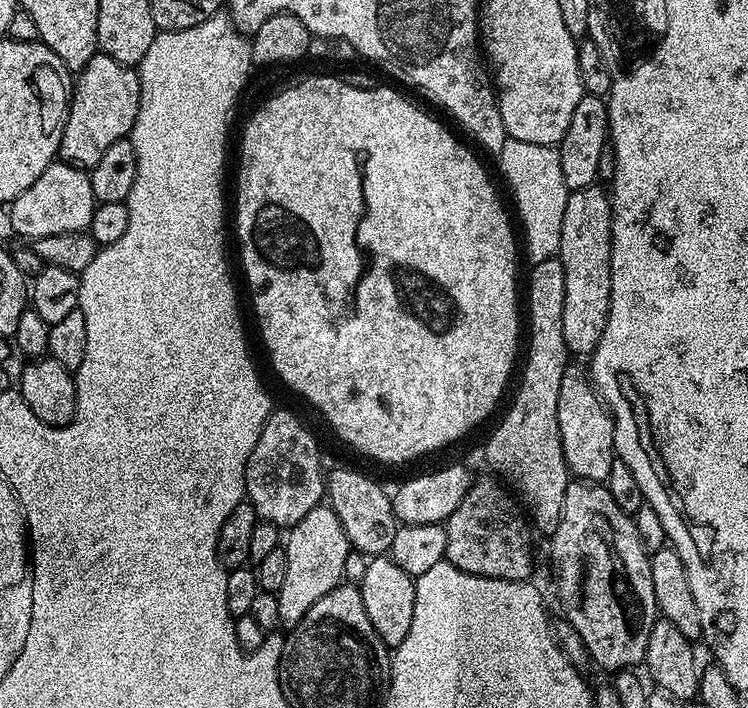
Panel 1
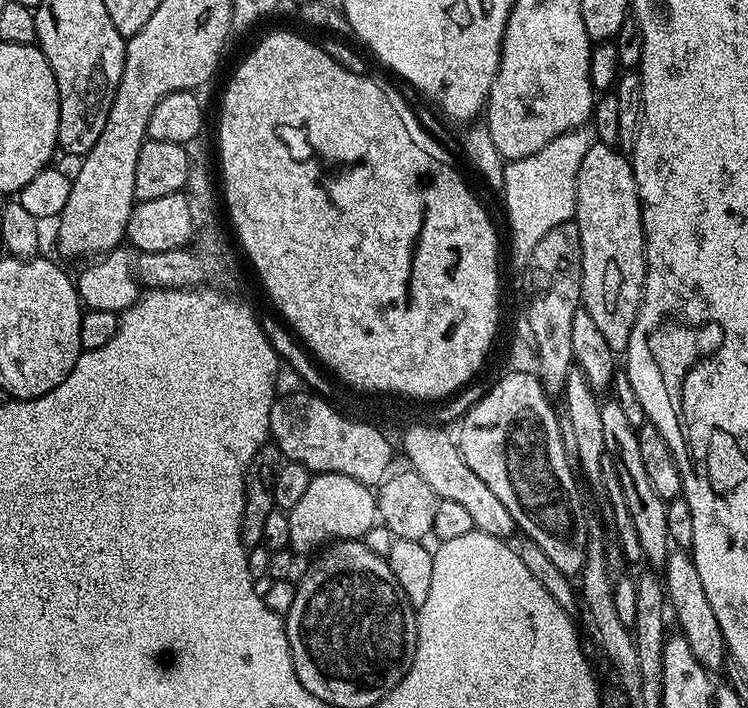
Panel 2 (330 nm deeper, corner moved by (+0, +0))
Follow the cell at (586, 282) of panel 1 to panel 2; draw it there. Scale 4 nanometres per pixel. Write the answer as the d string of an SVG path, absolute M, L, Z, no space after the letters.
M611 144L590 146L576 179L578 238L582 238L582 310L594 318L613 354L628 351L640 299L644 293L644 227L632 161Z

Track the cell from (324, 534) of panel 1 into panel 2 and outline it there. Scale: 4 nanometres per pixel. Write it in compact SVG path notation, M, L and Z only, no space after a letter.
M322 472L313 475L301 500L287 514L291 551L297 554L315 553L321 546L328 546L333 542L363 538L378 520L376 492L369 485L346 474Z

